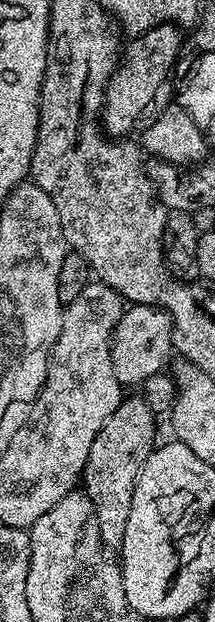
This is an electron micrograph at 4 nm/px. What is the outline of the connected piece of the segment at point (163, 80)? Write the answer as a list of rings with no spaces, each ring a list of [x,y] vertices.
[[[163,23],[149,31],[141,31],[139,35],[129,38],[123,48],[120,62],[116,64],[116,72],[110,77],[108,88],[104,91],[104,109],[102,112],[102,127],[109,136],[128,137],[131,131],[143,132],[146,127],[158,117],[174,99],[174,85],[168,78],[176,67],[176,58],[181,58],[182,48],[186,39],[181,28],[175,23]]]

